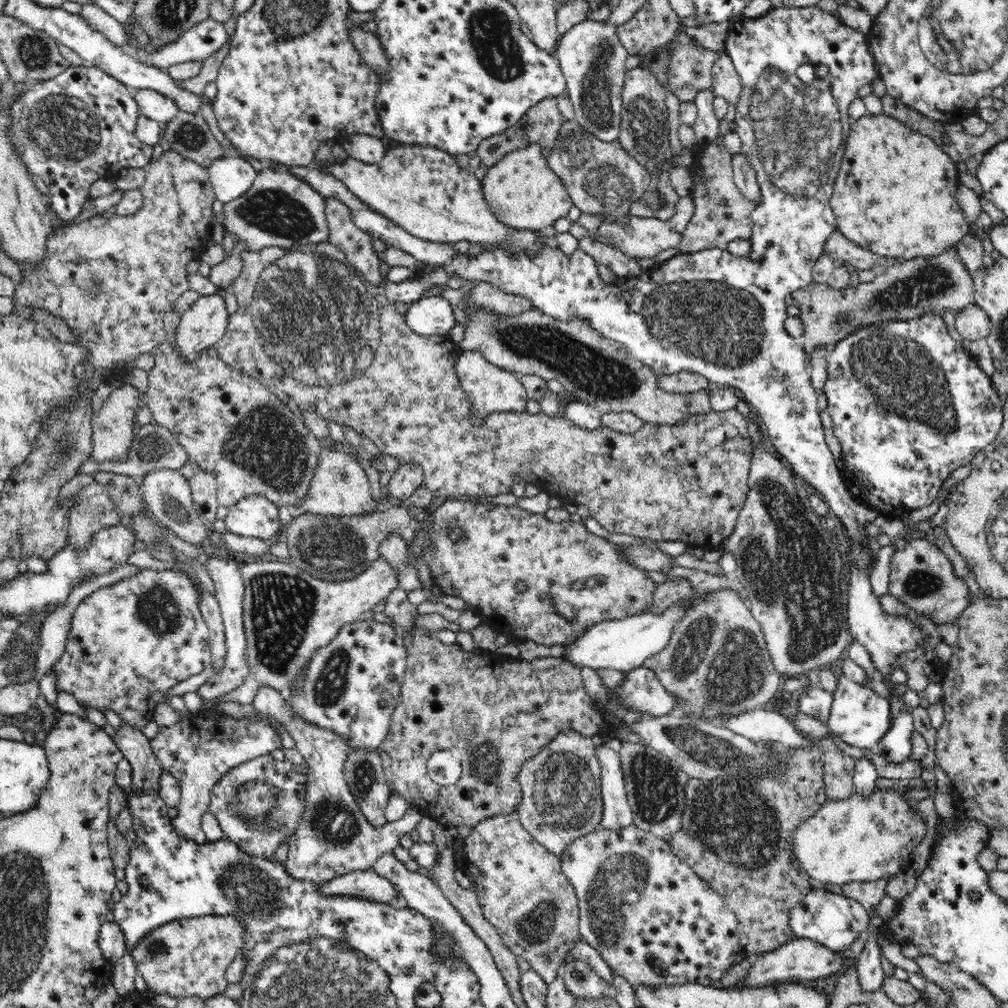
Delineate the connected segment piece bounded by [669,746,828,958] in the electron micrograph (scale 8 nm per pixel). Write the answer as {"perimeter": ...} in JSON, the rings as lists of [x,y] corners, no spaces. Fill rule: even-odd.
{"perimeter":[[[818,746],[783,749],[792,756],[783,777],[779,779],[726,778],[701,782],[690,778],[685,786],[686,808],[682,814],[682,830],[669,842],[672,853],[722,895],[728,908],[735,912],[739,921],[740,947],[750,958],[774,951],[794,938],[788,924],[789,911],[812,889],[813,883],[793,856],[793,837],[800,824],[815,816],[828,800],[823,779],[822,749]]]}

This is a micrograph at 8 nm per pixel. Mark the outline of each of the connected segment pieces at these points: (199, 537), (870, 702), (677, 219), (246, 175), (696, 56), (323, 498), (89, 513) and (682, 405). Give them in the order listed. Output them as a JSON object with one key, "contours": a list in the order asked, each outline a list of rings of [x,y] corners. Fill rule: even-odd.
{"contours":[[[[154,470],[143,477],[141,484],[143,498],[149,509],[167,531],[188,544],[200,548],[208,540],[209,526],[195,509],[189,482],[176,470]]],[[[843,672],[838,678],[836,692],[833,693],[833,703],[828,720],[820,720],[815,716],[808,716],[803,712],[792,718],[794,729],[810,739],[816,741],[820,739],[838,738],[843,743],[856,748],[868,748],[873,746],[888,732],[891,724],[890,703],[886,697],[878,695],[869,686],[861,685],[846,678]]],[[[692,196],[679,198],[675,206],[676,213],[667,220],[660,220],[656,217],[644,218],[636,215],[630,215],[625,225],[618,223],[602,223],[598,226],[596,232],[608,238],[618,250],[632,258],[654,258],[664,250],[678,247],[682,240],[686,224],[694,212],[694,199]]],[[[224,156],[212,161],[207,168],[216,200],[226,204],[240,198],[254,184],[257,172],[237,156]]],[[[676,35],[667,70],[670,92],[681,102],[695,102],[700,91],[713,90],[712,71],[719,53],[692,45],[691,36]]],[[[341,448],[322,449],[320,462],[316,468],[316,476],[312,478],[307,497],[300,501],[294,513],[307,512],[308,514],[326,516],[358,516],[374,512],[377,506],[370,490],[370,481],[362,470],[362,466],[351,455]]],[[[94,480],[71,500],[72,506],[68,507],[69,538],[75,548],[84,548],[94,532],[120,521],[121,513],[107,490]]],[[[464,305],[463,311],[468,325],[464,327],[463,338],[458,345],[462,350],[480,352],[489,364],[517,375],[535,375],[547,381],[558,380],[568,392],[574,395],[577,402],[594,406],[602,414],[631,412],[646,423],[677,425],[687,423],[690,417],[710,414],[714,411],[710,405],[712,387],[692,393],[664,391],[657,383],[658,376],[652,369],[632,357],[624,345],[602,337],[587,320],[580,320],[575,316],[570,320],[558,320],[544,314],[535,306],[514,316],[496,314],[487,308],[471,308],[467,305]]]]}

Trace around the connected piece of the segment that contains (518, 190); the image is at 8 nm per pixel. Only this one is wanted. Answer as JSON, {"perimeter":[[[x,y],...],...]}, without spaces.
{"perimeter":[[[538,144],[509,152],[502,160],[487,167],[482,183],[485,199],[495,217],[515,230],[539,231],[554,224],[558,218],[568,216],[573,206],[566,187],[548,167],[548,161]]]}

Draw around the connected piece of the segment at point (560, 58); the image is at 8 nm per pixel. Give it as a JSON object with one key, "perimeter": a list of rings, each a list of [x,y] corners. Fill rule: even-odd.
{"perimeter":[[[586,19],[574,22],[568,32],[559,37],[554,57],[560,65],[560,70],[567,82],[567,95],[573,102],[575,122],[580,124],[589,136],[596,136],[604,142],[612,142],[620,135],[621,112],[623,111],[622,91],[625,79],[625,62],[629,54],[620,42],[617,25],[611,22]]]}

